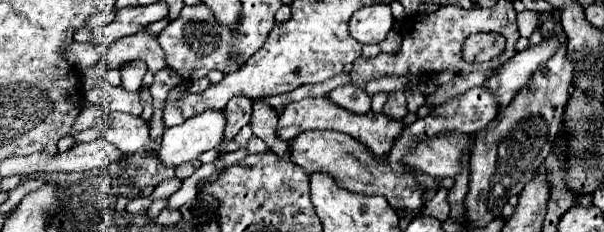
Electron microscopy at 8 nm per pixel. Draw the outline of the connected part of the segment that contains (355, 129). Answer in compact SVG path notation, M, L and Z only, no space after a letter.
M320 97L320 99L304 99L298 103L290 103L284 107L280 119L278 119L278 137L282 137L284 141L294 139L298 133L308 131L308 129L332 129L332 131L342 131L348 133L352 137L358 137L362 143L368 145L368 149L374 155L388 155L394 139L402 133L404 125L402 121L394 121L390 117L386 117L384 113L366 113L366 115L356 115L350 113L338 105L334 105L332 101L328 101L328 97Z

